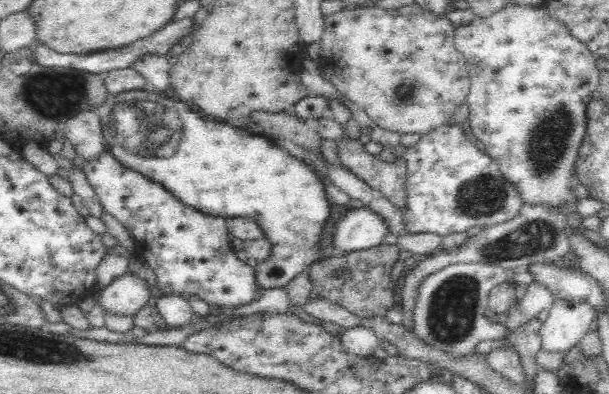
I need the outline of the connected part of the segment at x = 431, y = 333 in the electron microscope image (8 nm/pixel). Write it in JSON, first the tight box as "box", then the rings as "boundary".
{"box":[413,262,510,356],"boundary":[[[458,262],[428,274],[416,292],[413,332],[432,348],[452,356],[474,354],[484,340],[506,339],[507,326],[486,318],[486,308],[490,290],[509,277],[510,269],[482,262]]]}

